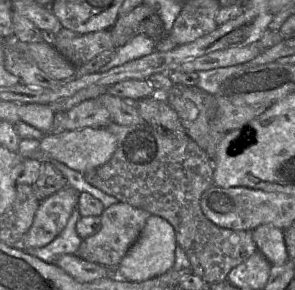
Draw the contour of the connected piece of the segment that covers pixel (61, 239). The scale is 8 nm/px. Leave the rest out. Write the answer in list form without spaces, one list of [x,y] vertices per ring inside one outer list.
[[[76,207],[63,230],[45,247],[23,248],[20,245],[18,249],[49,264],[54,264],[60,255],[75,254],[83,240],[76,232],[76,224],[80,216]]]

